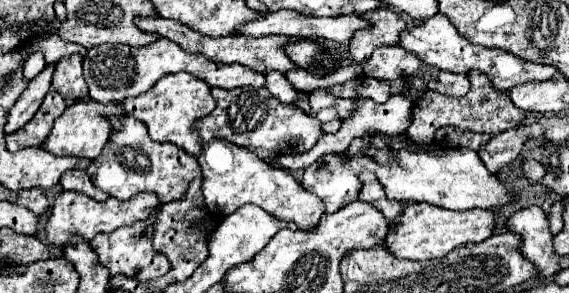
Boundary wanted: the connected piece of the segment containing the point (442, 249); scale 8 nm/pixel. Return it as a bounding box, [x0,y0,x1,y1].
[381,202,495,260]

